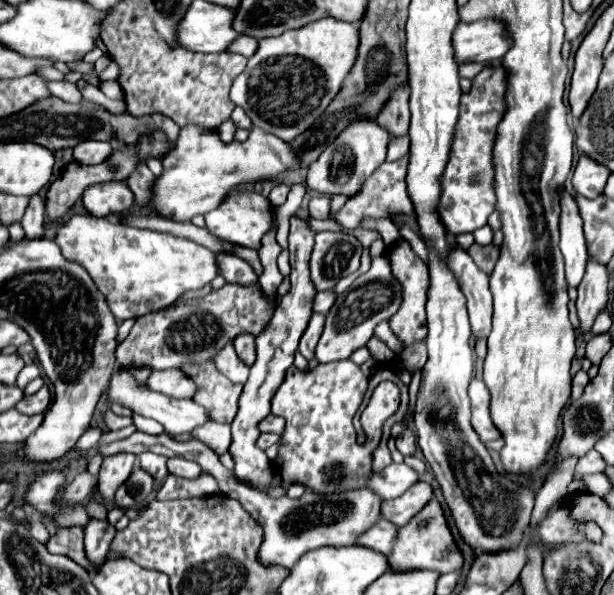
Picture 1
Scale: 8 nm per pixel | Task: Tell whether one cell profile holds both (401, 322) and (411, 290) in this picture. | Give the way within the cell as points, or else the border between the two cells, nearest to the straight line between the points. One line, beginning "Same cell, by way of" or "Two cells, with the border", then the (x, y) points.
Same cell, by way of (408, 306)

